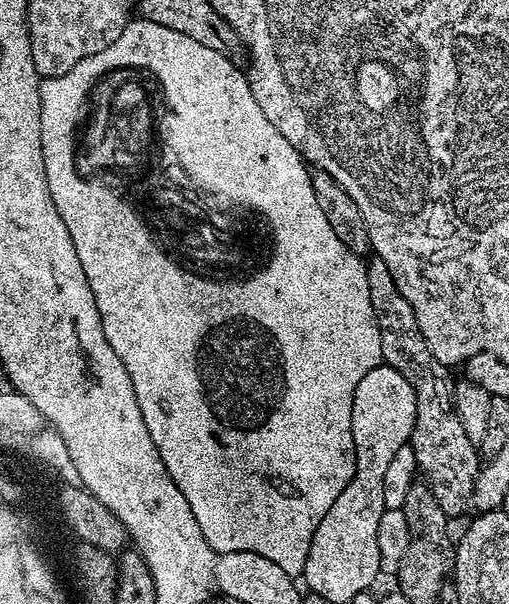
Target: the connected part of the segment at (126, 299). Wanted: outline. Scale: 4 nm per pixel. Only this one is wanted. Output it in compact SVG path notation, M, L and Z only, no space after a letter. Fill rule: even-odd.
M141 17L133 18L122 29L118 41L106 45L102 53L94 53L70 73L62 73L62 77L43 80L40 84L40 157L42 170L46 173L48 196L54 201L56 217L70 229L72 251L78 253L80 273L86 277L88 290L94 293L98 321L102 325L104 339L110 341L112 354L118 356L120 363L126 365L128 385L134 389L136 409L142 415L144 427L150 431L150 441L154 450L160 454L160 465L166 469L169 480L182 493L184 506L190 509L192 521L198 525L200 538L206 541L210 549L222 555L260 555L264 562L278 565L282 573L290 577L303 576L307 553L310 551L311 538L314 537L322 517L328 513L335 498L342 493L351 478L354 477L355 447L351 439L351 403L355 386L366 373L382 363L380 358L380 334L374 317L374 309L370 305L370 293L366 281L366 263L356 255L338 237L334 237L334 229L326 222L322 209L318 209L318 201L314 201L312 176L305 160L266 121L266 113L258 109L258 101L254 101L252 90L248 88L247 78L236 72L237 64L228 56L214 49L200 45L183 33L166 29L163 25ZM124 65L124 87L128 85L144 85L144 109L148 119L162 119L160 131L148 131L148 141L142 153L132 155L130 147L124 151L124 161L118 157L96 157L96 163L110 165L72 165L71 142L72 127L80 111L84 91L92 91L92 81L104 69L122 71ZM158 185L164 189L182 187L196 189L204 187L222 203L241 203L260 208L264 215L258 217L248 245L240 245L240 251L230 251L216 235L210 235L202 245L192 245L184 237L180 243L168 249L166 241L154 241L146 232L146 215L154 213L154 201L158 199Z

